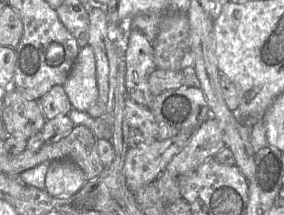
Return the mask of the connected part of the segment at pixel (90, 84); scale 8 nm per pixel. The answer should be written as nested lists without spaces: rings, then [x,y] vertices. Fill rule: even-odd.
[[[91,46],[80,48],[63,87],[72,108],[78,111],[87,111],[98,100],[95,55]]]

